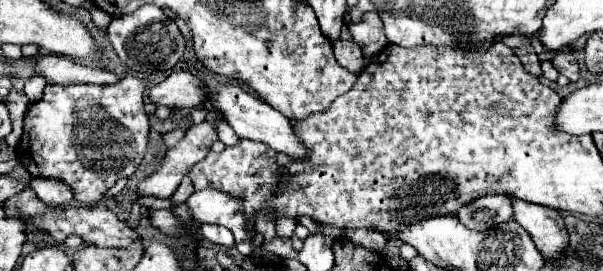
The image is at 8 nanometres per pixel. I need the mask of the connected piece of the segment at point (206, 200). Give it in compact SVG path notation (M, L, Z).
M203 189L203 191L193 191L185 201L185 205L191 211L191 217L197 225L211 223L231 229L241 255L249 255L253 251L251 249L253 233L247 233L245 227L247 221L241 215L239 201L235 201L235 197L215 189Z

